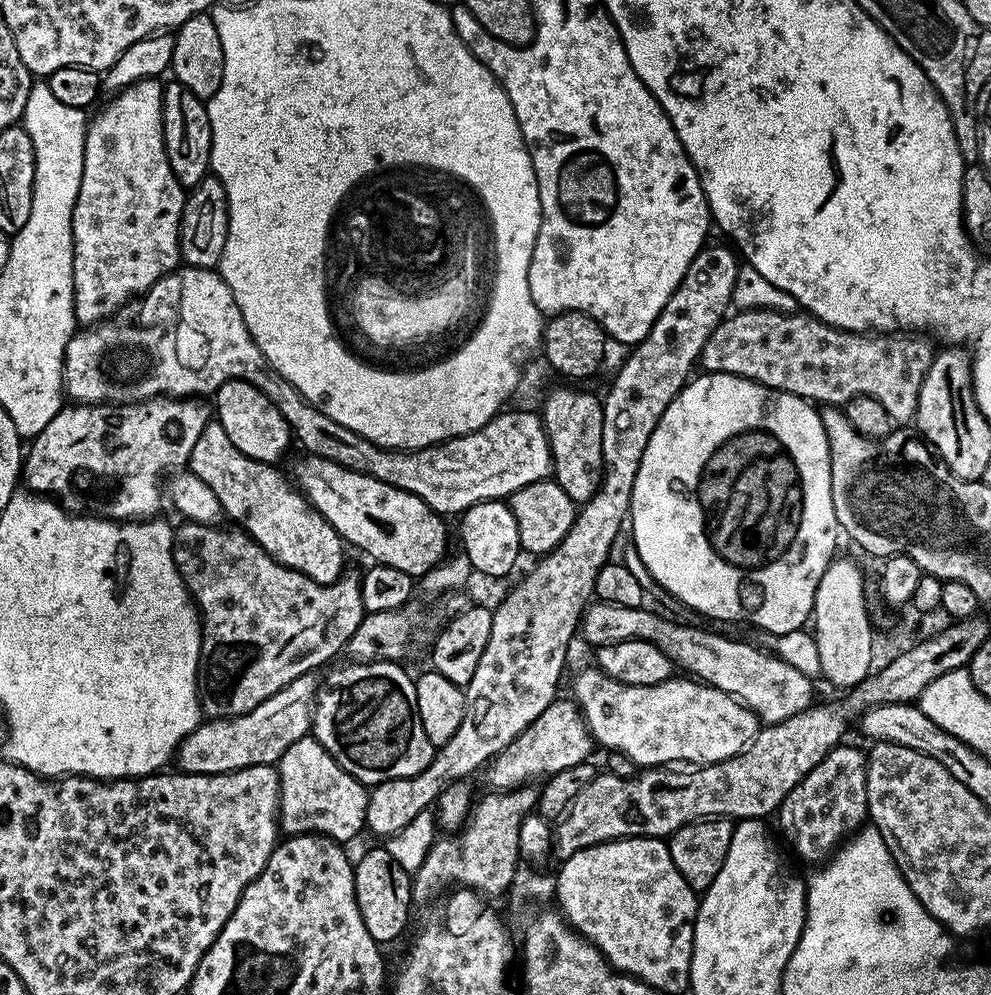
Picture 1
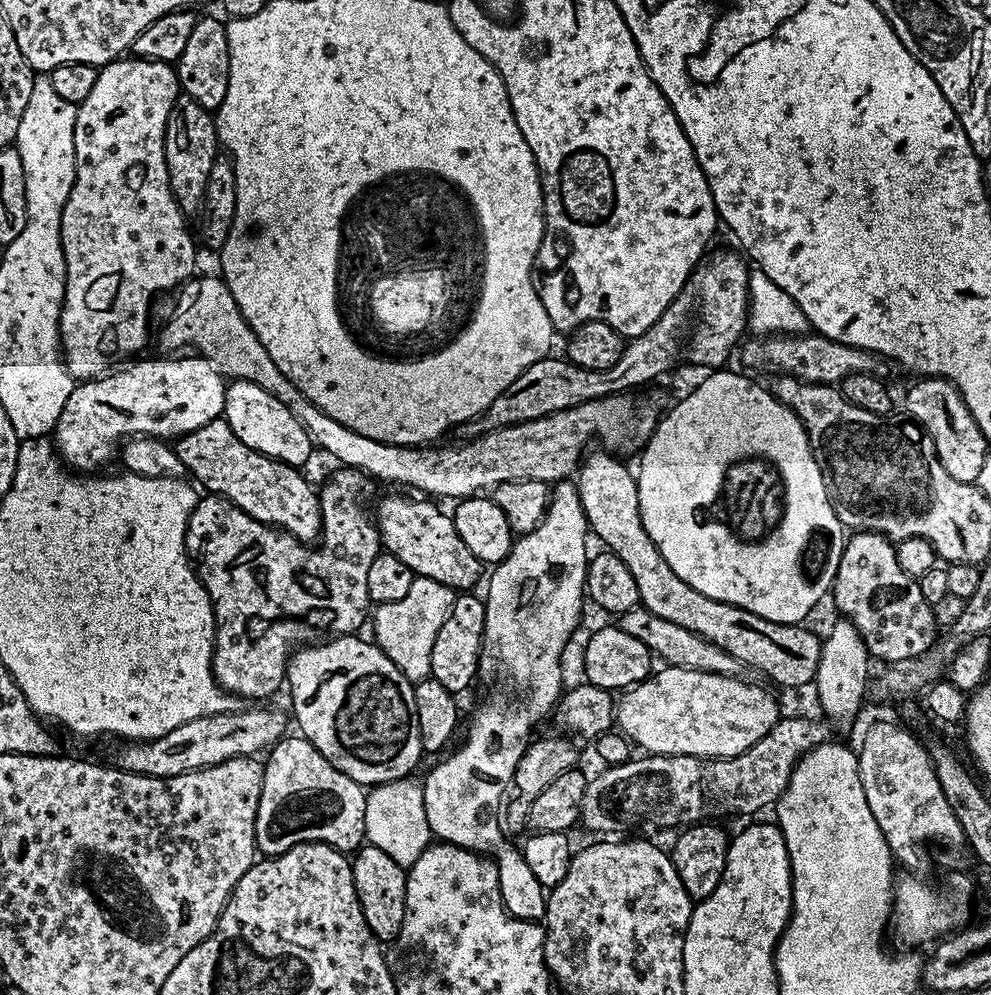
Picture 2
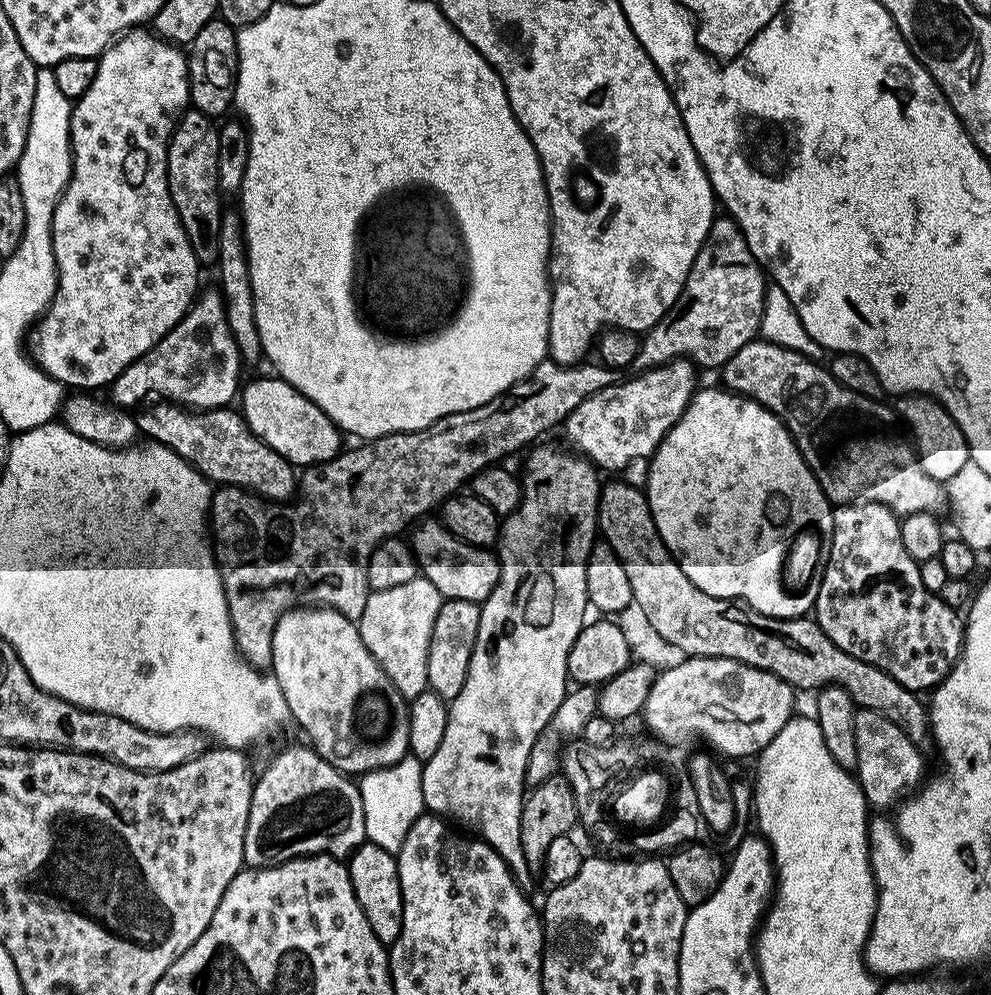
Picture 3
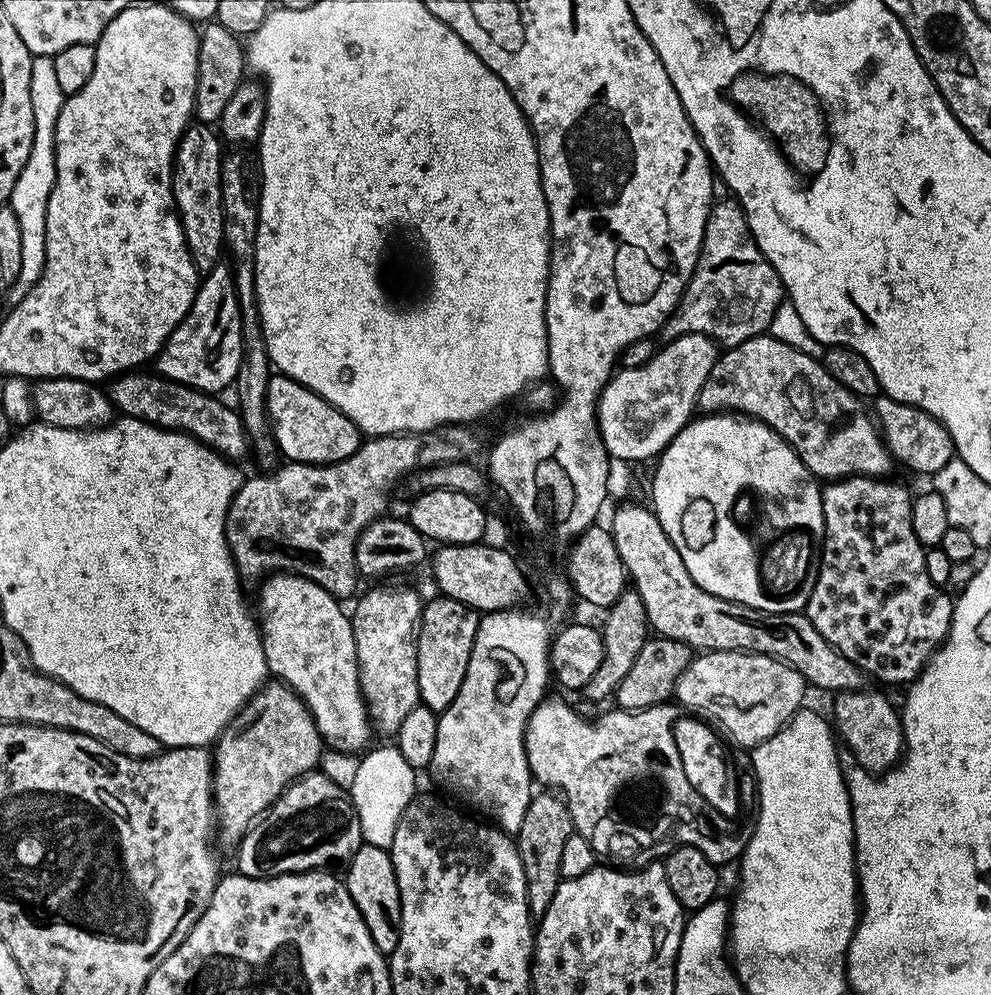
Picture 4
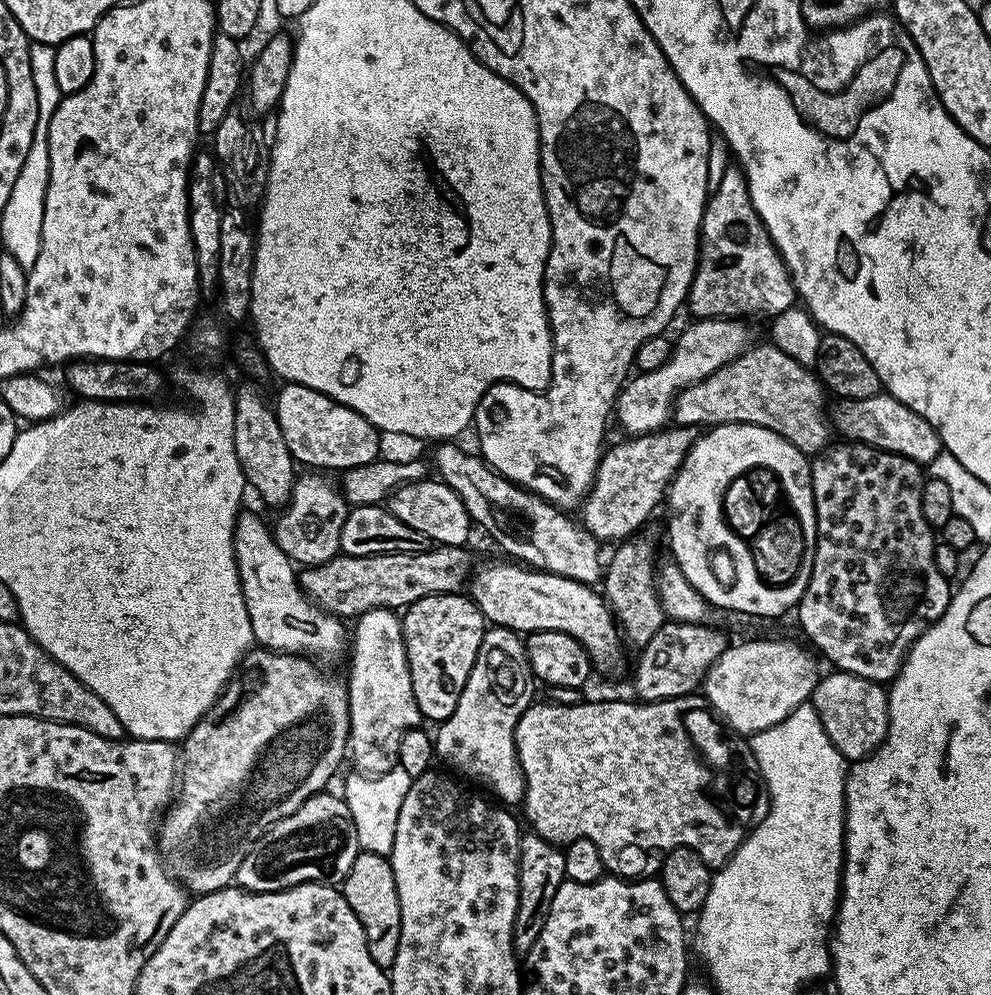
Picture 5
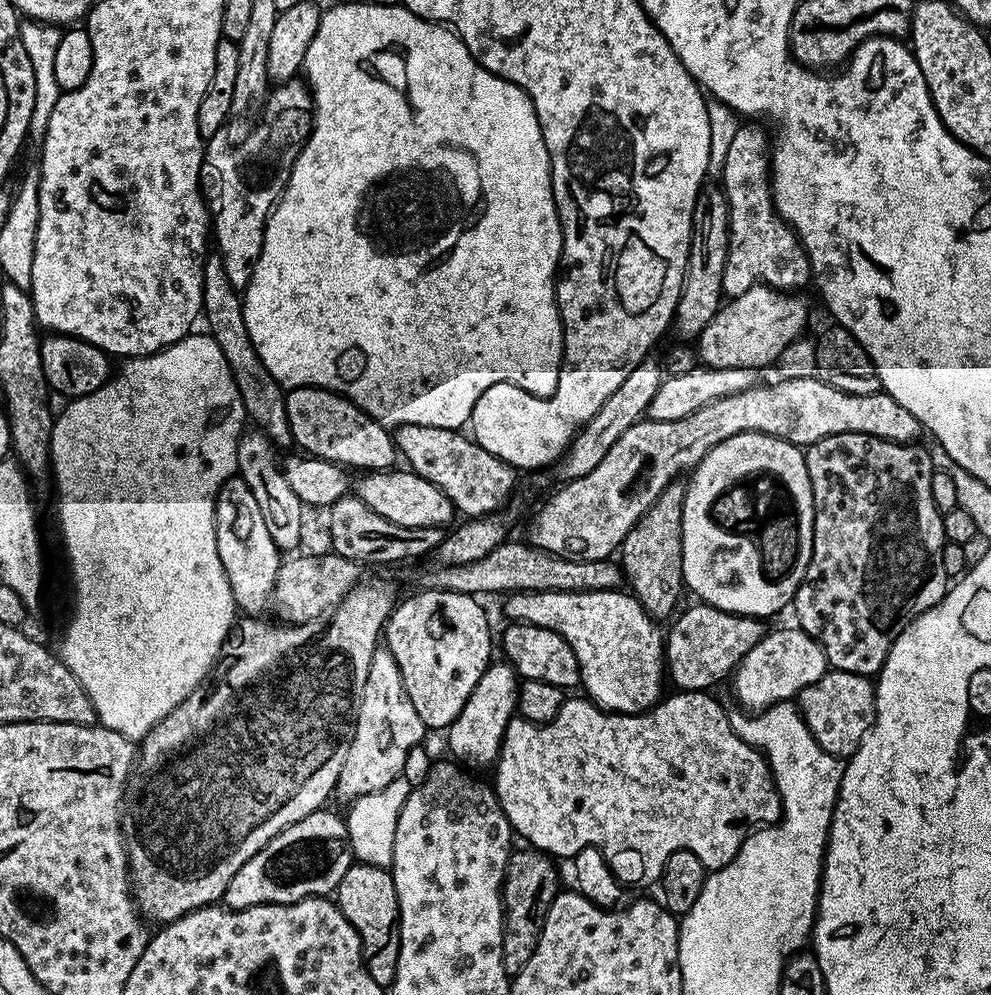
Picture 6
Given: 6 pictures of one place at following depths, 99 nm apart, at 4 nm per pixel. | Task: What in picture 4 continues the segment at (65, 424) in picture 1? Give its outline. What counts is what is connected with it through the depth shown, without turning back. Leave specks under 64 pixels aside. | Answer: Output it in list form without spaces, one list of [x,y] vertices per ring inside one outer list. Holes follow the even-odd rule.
[[[221,262],[199,281],[186,318],[182,318],[155,357],[155,371],[168,380],[196,388],[199,392],[223,393],[223,388],[235,381],[242,362],[243,325],[231,263]]]

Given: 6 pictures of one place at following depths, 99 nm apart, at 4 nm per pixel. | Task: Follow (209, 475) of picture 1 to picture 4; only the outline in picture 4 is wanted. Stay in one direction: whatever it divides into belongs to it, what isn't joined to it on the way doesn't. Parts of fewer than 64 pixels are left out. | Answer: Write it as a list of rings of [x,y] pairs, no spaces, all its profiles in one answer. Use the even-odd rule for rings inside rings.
[[[129,370],[107,385],[108,397],[117,413],[133,416],[159,428],[168,428],[171,432],[184,432],[200,441],[204,448],[213,448],[218,455],[227,456],[233,462],[240,462],[244,455],[249,455],[248,435],[239,411],[231,403],[223,404],[221,397],[211,392],[199,392],[162,375],[151,375],[147,376],[144,370]]]

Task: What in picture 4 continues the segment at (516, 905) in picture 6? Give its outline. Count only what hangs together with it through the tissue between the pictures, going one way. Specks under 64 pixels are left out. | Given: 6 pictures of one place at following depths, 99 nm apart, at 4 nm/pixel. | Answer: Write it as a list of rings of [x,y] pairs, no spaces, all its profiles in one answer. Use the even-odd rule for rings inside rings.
[[[540,791],[533,795],[532,801],[526,806],[522,826],[514,834],[526,874],[526,902],[536,922],[543,918],[546,910],[550,910],[550,902],[554,902],[554,894],[558,894],[562,879],[562,850],[565,849],[566,840],[574,833],[574,817],[568,809],[568,801],[555,791]]]

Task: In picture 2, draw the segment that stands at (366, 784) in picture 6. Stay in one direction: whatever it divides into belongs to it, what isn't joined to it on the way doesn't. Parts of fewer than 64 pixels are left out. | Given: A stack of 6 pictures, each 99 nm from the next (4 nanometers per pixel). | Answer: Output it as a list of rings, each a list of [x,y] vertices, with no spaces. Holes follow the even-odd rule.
[[[416,576],[409,592],[398,598],[398,602],[375,605],[370,616],[371,635],[407,680],[415,682],[431,677],[430,654],[434,654],[434,638],[438,638],[438,630],[442,630],[442,622],[446,622],[456,598],[457,593],[450,586],[434,582],[434,578]]]

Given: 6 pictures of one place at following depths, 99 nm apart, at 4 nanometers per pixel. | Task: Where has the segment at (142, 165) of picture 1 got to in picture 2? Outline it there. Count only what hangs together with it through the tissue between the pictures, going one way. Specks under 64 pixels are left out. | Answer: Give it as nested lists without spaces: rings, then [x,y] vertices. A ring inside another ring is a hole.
[[[121,58],[121,59],[119,59],[119,60],[114,60],[114,61],[112,61],[112,63],[110,63],[110,64],[105,64],[105,65],[103,65],[103,67],[101,67],[101,68],[100,68],[100,69],[99,69],[99,71],[97,71],[97,73],[96,73],[96,81],[95,81],[95,82],[94,82],[94,90],[90,90],[90,94],[86,94],[86,98],[85,98],[85,99],[84,99],[84,101],[82,101],[82,102],[81,102],[81,104],[80,104],[80,105],[78,105],[78,107],[77,107],[77,109],[76,109],[76,121],[75,121],[75,122],[74,122],[74,150],[75,150],[75,151],[76,151],[76,177],[75,177],[75,178],[74,178],[74,186],[73,186],[73,187],[72,187],[72,189],[71,189],[71,190],[70,190],[70,198],[66,198],[66,206],[65,206],[65,207],[64,207],[64,209],[63,209],[63,210],[62,210],[62,230],[61,230],[61,231],[60,231],[60,233],[61,233],[61,234],[62,234],[62,250],[63,250],[63,251],[64,251],[64,261],[65,261],[65,262],[66,262],[66,278],[65,278],[65,279],[64,279],[64,305],[63,305],[63,306],[62,306],[62,310],[61,310],[61,311],[60,311],[60,347],[61,347],[61,349],[62,349],[62,355],[63,355],[63,358],[64,358],[64,365],[65,365],[65,366],[67,366],[67,367],[68,367],[68,373],[70,373],[70,375],[71,375],[71,376],[72,376],[72,379],[73,379],[73,381],[76,381],[76,382],[83,382],[83,381],[85,381],[85,380],[94,380],[94,379],[97,379],[97,378],[99,378],[99,377],[101,377],[101,376],[103,376],[103,375],[105,375],[105,373],[107,373],[107,372],[108,372],[108,371],[109,371],[109,368],[108,368],[108,363],[110,363],[110,362],[111,362],[111,360],[116,360],[116,359],[118,359],[118,358],[119,358],[119,356],[128,356],[128,355],[130,355],[130,354],[131,354],[131,352],[136,352],[136,351],[138,351],[138,350],[139,350],[139,348],[140,348],[140,347],[142,347],[142,346],[143,346],[143,344],[144,344],[144,343],[146,343],[146,342],[147,342],[147,340],[148,340],[148,311],[150,311],[150,310],[151,310],[151,308],[152,308],[152,299],[154,299],[154,298],[155,298],[155,296],[156,296],[156,295],[158,295],[158,294],[159,294],[159,292],[160,292],[160,291],[164,291],[164,292],[168,292],[168,291],[170,291],[170,292],[169,292],[169,293],[171,293],[171,292],[172,292],[172,291],[173,291],[173,290],[176,290],[176,289],[179,289],[179,287],[180,287],[180,285],[181,285],[181,284],[183,284],[183,283],[184,283],[184,281],[185,281],[185,280],[191,280],[191,279],[193,279],[193,276],[194,276],[194,273],[195,273],[195,272],[196,272],[196,271],[197,271],[197,269],[196,269],[196,270],[195,270],[195,268],[196,268],[196,244],[197,244],[197,241],[196,241],[196,240],[195,240],[195,239],[194,239],[194,236],[193,236],[193,240],[194,240],[194,241],[192,241],[192,236],[191,236],[191,234],[190,234],[190,233],[188,233],[188,224],[187,224],[187,222],[186,222],[186,221],[184,221],[184,220],[187,220],[187,219],[186,219],[186,216],[185,216],[185,213],[183,213],[183,212],[181,212],[181,210],[180,210],[180,207],[179,207],[179,206],[178,206],[178,202],[177,202],[177,201],[176,201],[176,199],[175,199],[175,198],[174,198],[174,194],[173,194],[173,193],[172,193],[172,191],[171,191],[171,190],[170,190],[170,182],[169,182],[169,181],[168,181],[168,171],[167,171],[167,170],[166,170],[166,158],[165,158],[165,157],[164,157],[164,131],[165,131],[165,130],[166,130],[166,122],[167,122],[167,121],[168,121],[168,116],[169,116],[169,114],[170,114],[170,113],[171,113],[171,112],[172,112],[172,107],[173,107],[173,106],[174,106],[174,102],[175,102],[175,101],[176,101],[176,97],[177,97],[177,96],[179,96],[179,95],[181,95],[181,92],[182,92],[182,89],[181,89],[181,87],[180,87],[180,80],[179,80],[179,78],[177,78],[177,77],[176,77],[176,69],[175,69],[175,67],[173,67],[173,65],[172,65],[172,64],[171,64],[171,63],[169,63],[169,61],[167,61],[167,60],[145,60],[145,59],[143,59],[143,58]]]

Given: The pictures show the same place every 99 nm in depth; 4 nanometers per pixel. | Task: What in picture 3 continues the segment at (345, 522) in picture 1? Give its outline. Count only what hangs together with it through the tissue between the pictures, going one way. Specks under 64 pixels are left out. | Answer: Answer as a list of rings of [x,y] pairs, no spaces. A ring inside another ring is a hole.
[[[432,519],[417,523],[416,533],[410,536],[419,575],[430,578],[430,582],[438,586],[445,600],[465,600],[480,604],[500,580],[500,561],[497,553],[487,547],[459,540],[439,519]]]

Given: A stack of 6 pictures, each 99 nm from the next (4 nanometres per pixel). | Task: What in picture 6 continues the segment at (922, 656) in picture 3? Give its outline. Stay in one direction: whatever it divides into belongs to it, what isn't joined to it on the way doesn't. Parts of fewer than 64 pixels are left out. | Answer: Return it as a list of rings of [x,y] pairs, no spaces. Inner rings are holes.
[[[830,434],[830,438],[822,438],[818,442],[807,445],[804,452],[804,461],[806,462],[806,474],[810,474],[810,486],[812,487],[812,505],[814,506],[814,522],[812,523],[812,553],[810,554],[810,562],[806,566],[806,574],[802,578],[802,582],[798,586],[796,595],[792,598],[791,607],[796,608],[795,623],[806,634],[810,634],[810,638],[814,638],[822,646],[822,650],[828,659],[829,669],[838,672],[849,672],[850,674],[858,674],[869,678],[875,677],[879,673],[881,666],[886,662],[886,658],[890,654],[890,646],[894,646],[894,642],[902,634],[902,630],[907,628],[910,620],[915,620],[926,610],[936,607],[941,600],[948,594],[950,587],[950,577],[946,574],[946,570],[942,567],[942,550],[945,546],[944,531],[942,530],[943,515],[938,510],[938,506],[934,506],[934,493],[930,490],[930,482],[932,481],[932,473],[934,471],[931,454],[927,447],[919,448],[919,443],[899,444],[898,442],[890,442],[886,438],[874,438],[874,434]]]

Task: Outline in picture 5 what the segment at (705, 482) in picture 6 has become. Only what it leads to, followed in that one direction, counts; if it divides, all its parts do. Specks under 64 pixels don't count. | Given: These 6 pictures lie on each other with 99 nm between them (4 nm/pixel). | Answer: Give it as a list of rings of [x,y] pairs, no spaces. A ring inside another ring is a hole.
[[[720,424],[716,428],[707,429],[703,434],[697,435],[691,450],[684,455],[682,466],[679,472],[673,476],[666,493],[666,508],[668,504],[668,540],[672,543],[673,554],[676,555],[673,556],[675,564],[680,567],[682,574],[690,582],[690,586],[694,586],[694,590],[698,590],[700,596],[705,596],[713,608],[717,610],[729,608],[730,611],[741,612],[744,616],[780,616],[787,608],[788,611],[795,609],[796,605],[800,603],[802,594],[808,585],[808,576],[800,576],[800,580],[796,580],[796,584],[782,586],[781,588],[773,588],[771,584],[756,584],[756,572],[752,572],[752,564],[748,560],[748,552],[744,552],[744,548],[740,548],[740,544],[736,544],[736,540],[732,540],[732,536],[728,536],[728,532],[724,532],[724,524],[720,524],[720,492],[724,492],[724,484],[728,484],[728,480],[732,480],[732,476],[736,476],[736,472],[740,472],[740,468],[748,468],[748,464],[772,464],[772,468],[776,468],[776,472],[780,472],[780,484],[788,484],[788,492],[792,492],[792,500],[796,503],[796,508],[800,508],[800,516],[804,516],[804,525],[808,532],[808,546],[815,548],[816,507],[814,506],[814,494],[812,493],[812,465],[809,457],[799,452],[789,440],[782,438],[774,430],[766,430],[762,426],[754,426],[753,424]]]

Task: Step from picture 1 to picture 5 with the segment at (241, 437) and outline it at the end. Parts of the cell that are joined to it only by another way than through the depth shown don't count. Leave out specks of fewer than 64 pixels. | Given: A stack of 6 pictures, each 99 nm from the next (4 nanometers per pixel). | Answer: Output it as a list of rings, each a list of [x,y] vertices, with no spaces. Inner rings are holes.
[[[288,382],[283,387],[276,400],[274,396],[274,407],[278,426],[282,426],[286,446],[290,446],[290,454],[297,465],[312,470],[343,470],[369,464],[381,455],[381,433],[370,421],[362,418],[362,414],[310,386]]]

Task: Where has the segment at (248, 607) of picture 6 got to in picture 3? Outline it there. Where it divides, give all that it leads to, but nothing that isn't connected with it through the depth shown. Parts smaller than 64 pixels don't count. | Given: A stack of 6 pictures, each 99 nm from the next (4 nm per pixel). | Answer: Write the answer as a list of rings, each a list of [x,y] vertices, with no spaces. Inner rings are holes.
[[[301,606],[292,608],[286,614],[282,614],[278,618],[278,622],[272,631],[272,663],[270,665],[271,675],[275,676],[278,686],[282,686],[282,694],[286,694],[286,706],[290,706],[290,714],[293,721],[309,736],[311,747],[316,749],[318,755],[326,762],[330,762],[340,772],[345,774],[363,774],[365,772],[373,772],[379,768],[386,766],[394,766],[394,762],[398,762],[402,757],[409,755],[408,743],[410,742],[410,718],[408,717],[409,701],[405,700],[402,693],[396,689],[394,682],[390,682],[390,678],[378,666],[378,662],[374,662],[374,658],[370,654],[370,650],[366,650],[366,646],[360,637],[359,627],[353,621],[348,620],[340,612],[335,612],[333,608],[322,608],[319,606]]]

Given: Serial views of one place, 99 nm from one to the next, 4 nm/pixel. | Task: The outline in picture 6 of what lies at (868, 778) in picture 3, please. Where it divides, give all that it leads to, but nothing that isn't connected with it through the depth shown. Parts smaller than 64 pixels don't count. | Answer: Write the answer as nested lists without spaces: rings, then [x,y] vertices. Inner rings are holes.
[[[829,670],[818,682],[801,690],[798,707],[818,746],[832,756],[847,758],[856,753],[862,738],[872,728],[876,717],[876,690],[869,677]]]

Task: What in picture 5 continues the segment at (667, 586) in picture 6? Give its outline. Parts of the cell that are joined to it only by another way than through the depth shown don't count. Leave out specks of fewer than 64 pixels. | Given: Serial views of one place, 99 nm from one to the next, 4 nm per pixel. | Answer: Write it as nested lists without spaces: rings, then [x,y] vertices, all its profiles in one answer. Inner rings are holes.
[[[636,534],[615,545],[616,553],[612,561],[607,561],[602,572],[602,595],[616,617],[617,625],[623,639],[636,650],[645,648],[662,630],[666,617],[662,610],[660,595],[656,589],[658,575],[658,559],[656,560],[656,544],[645,534]]]

